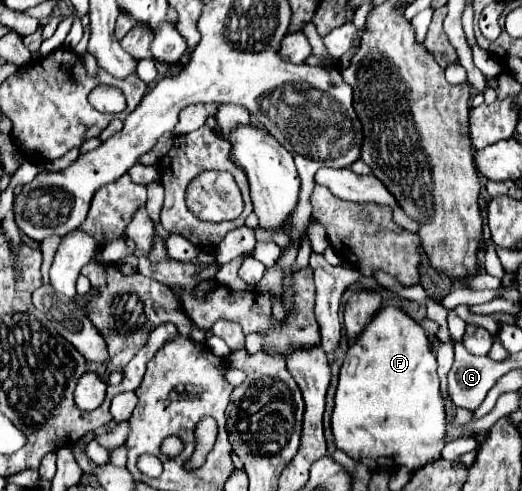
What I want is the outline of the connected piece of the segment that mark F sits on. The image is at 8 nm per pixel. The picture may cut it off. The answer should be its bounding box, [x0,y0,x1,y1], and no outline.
[331,308,445,472]

